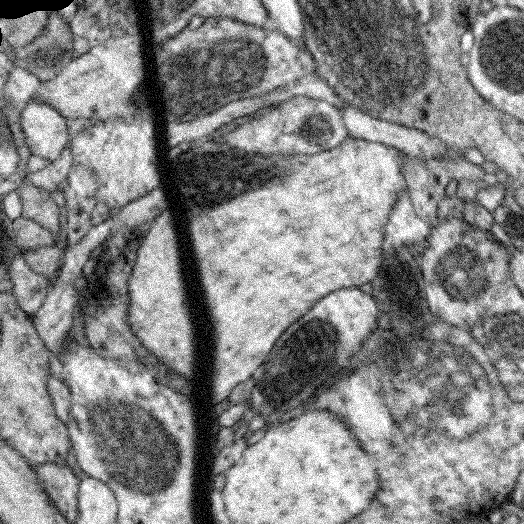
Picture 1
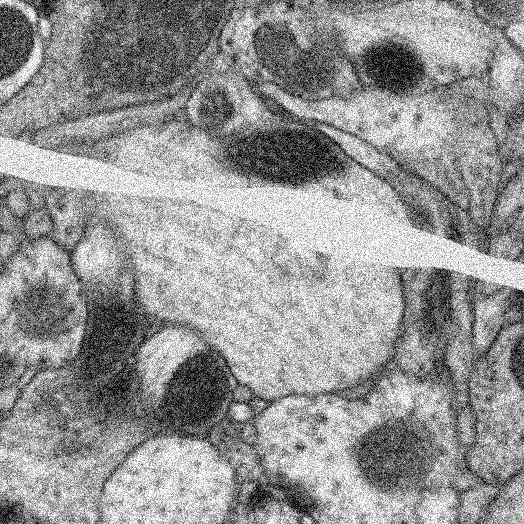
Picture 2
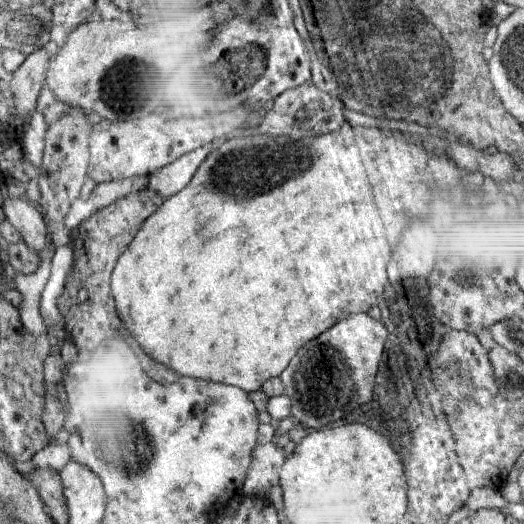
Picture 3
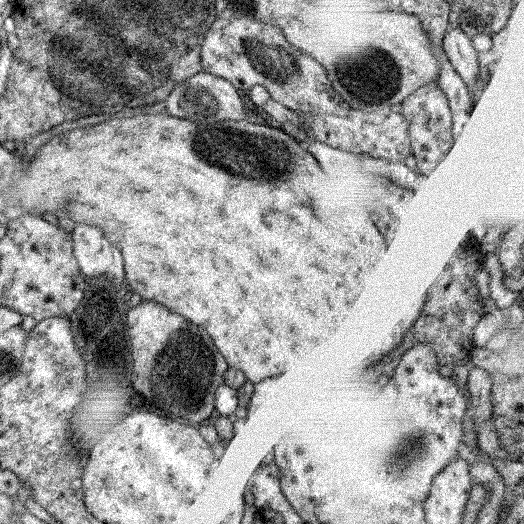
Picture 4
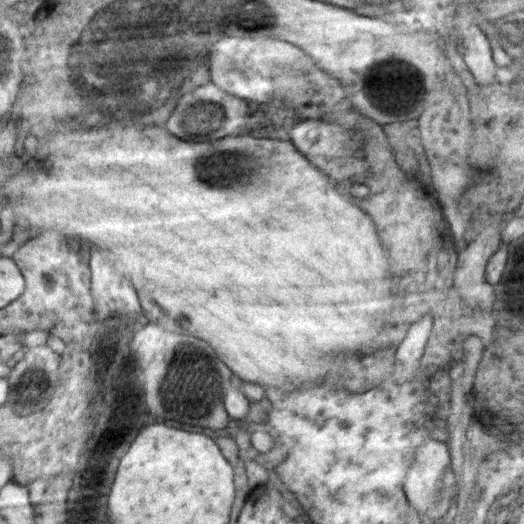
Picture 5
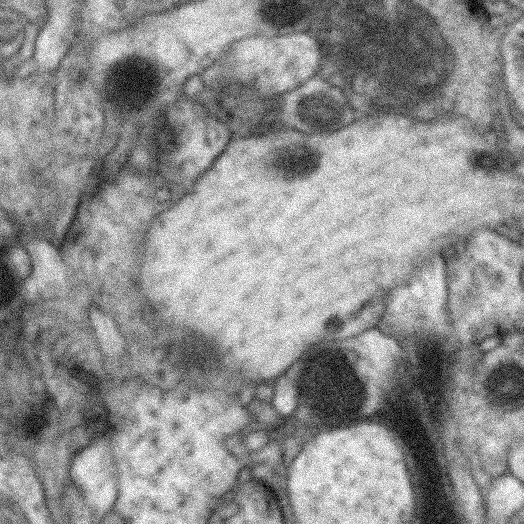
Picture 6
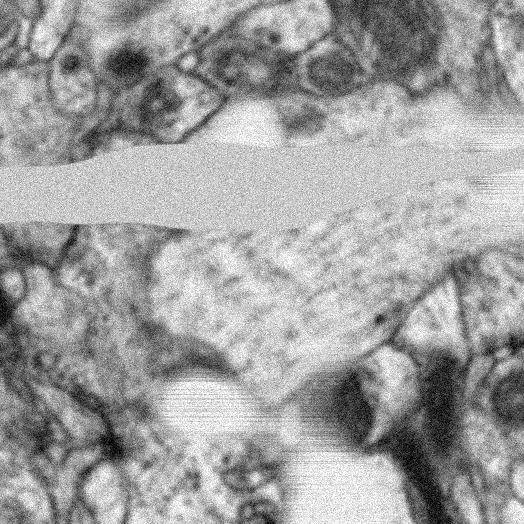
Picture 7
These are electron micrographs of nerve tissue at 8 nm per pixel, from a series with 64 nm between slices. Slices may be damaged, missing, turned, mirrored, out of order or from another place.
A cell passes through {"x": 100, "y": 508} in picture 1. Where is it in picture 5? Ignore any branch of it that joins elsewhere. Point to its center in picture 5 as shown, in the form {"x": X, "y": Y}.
{"x": 428, "y": 464}

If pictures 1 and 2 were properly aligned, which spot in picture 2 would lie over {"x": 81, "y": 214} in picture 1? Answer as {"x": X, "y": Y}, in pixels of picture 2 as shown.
{"x": 481, "y": 194}

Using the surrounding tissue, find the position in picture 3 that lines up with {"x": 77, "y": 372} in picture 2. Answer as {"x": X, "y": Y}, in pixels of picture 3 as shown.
{"x": 435, "y": 336}

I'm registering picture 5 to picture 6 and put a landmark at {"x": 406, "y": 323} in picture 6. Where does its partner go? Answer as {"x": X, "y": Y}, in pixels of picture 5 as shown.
{"x": 124, "y": 321}

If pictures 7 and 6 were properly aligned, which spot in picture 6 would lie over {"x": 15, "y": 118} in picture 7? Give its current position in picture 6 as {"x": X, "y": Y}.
{"x": 21, "y": 139}

